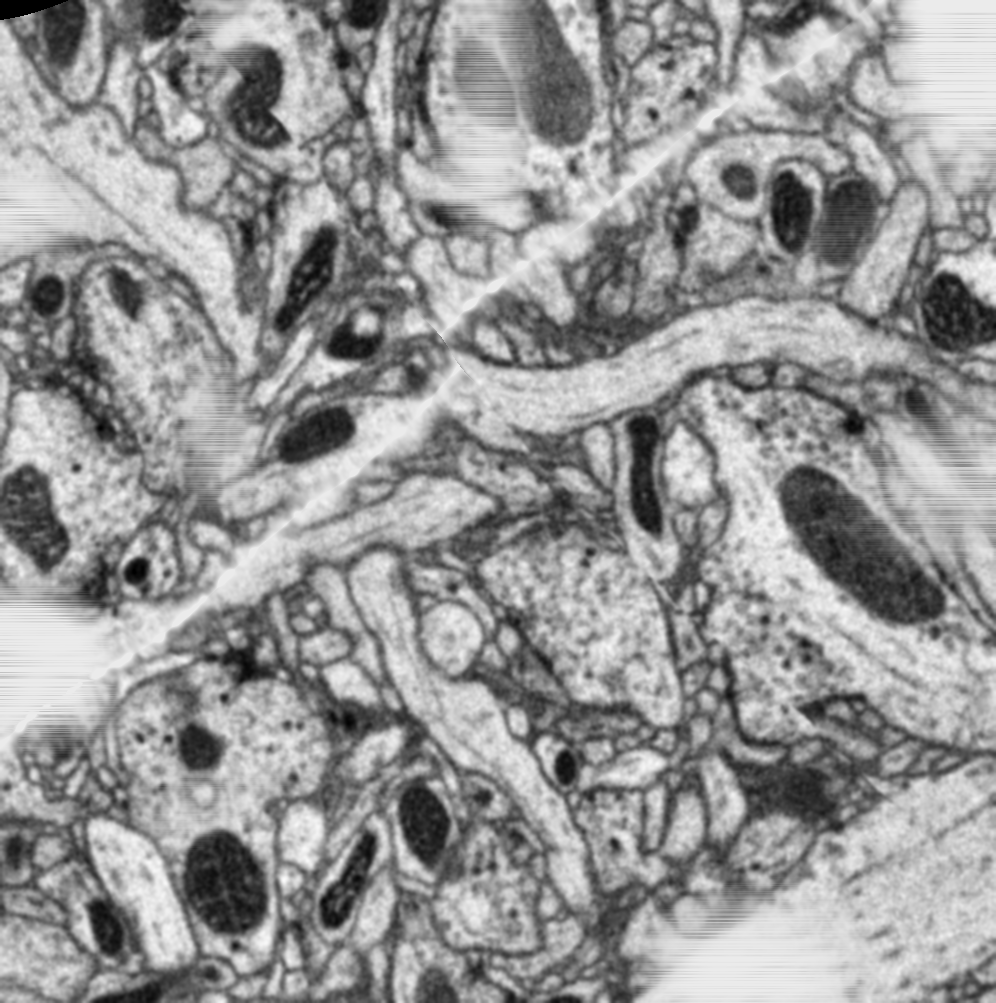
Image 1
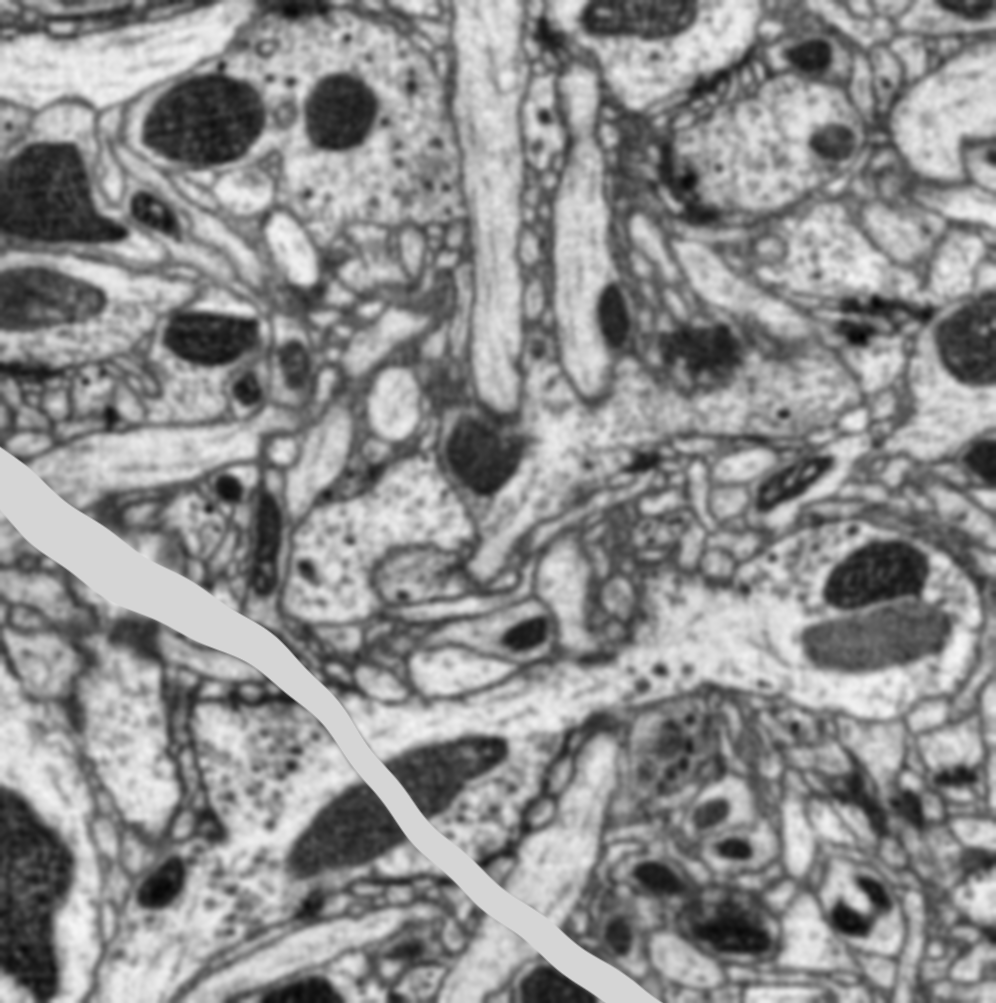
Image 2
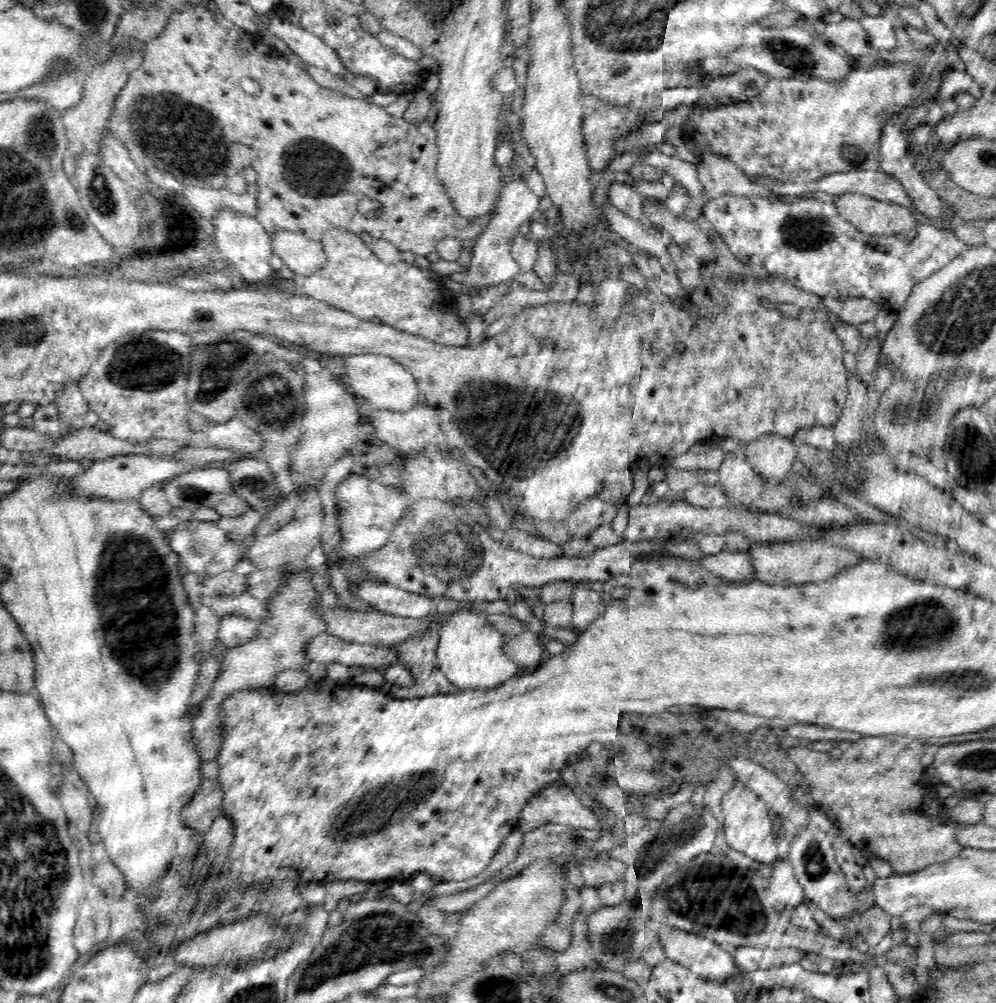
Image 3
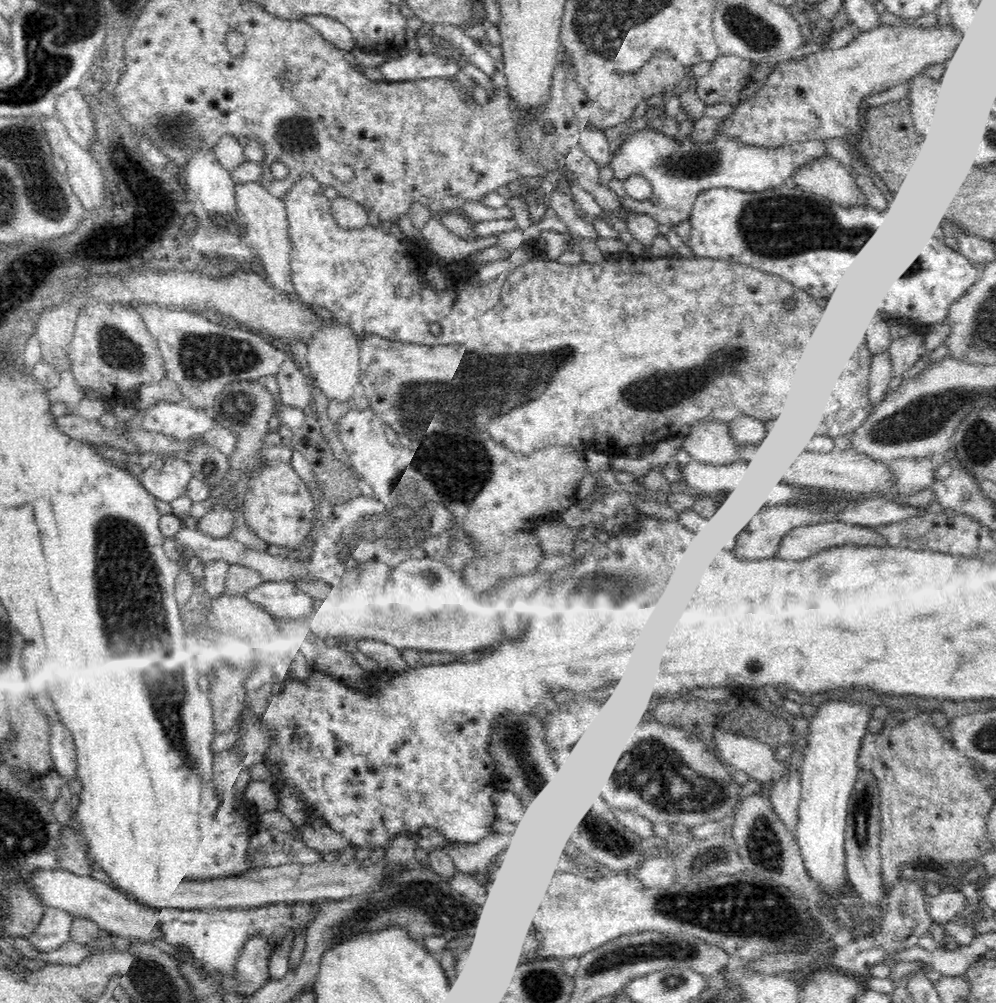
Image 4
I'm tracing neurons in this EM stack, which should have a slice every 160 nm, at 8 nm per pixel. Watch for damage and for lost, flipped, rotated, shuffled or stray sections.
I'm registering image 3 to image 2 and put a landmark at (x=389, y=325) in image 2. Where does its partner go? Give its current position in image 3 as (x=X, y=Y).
(x=372, y=331)

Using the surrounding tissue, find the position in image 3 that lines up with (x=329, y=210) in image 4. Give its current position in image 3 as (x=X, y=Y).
(x=352, y=232)

